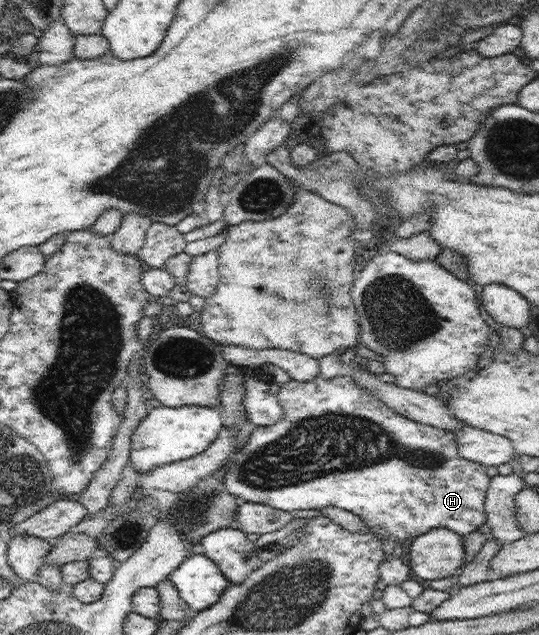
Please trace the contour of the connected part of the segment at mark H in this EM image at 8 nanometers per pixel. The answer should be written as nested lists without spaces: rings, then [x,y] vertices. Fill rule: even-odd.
[[[318,374],[310,382],[298,382],[298,380],[290,379],[290,382],[280,386],[278,400],[283,409],[282,420],[272,427],[256,426],[254,432],[248,436],[246,444],[242,445],[237,453],[234,453],[235,458],[228,462],[223,480],[224,488],[229,494],[236,496],[239,501],[268,505],[290,513],[294,510],[322,510],[332,506],[357,514],[374,534],[392,536],[397,540],[417,537],[438,527],[453,530],[460,536],[465,537],[487,522],[484,502],[491,477],[486,474],[485,465],[466,460],[460,456],[454,433],[442,430],[442,428],[434,428],[434,426],[414,422],[414,420],[402,416],[384,405],[376,395],[372,395],[366,389],[356,385],[350,376],[336,376],[325,380],[320,378],[320,374]]]

